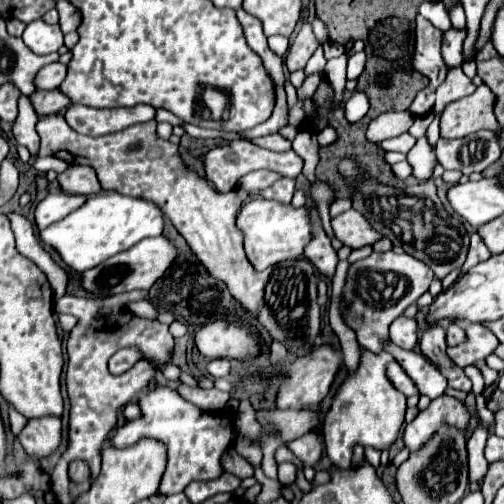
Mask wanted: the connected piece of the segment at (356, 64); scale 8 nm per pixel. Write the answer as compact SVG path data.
M364 49L352 55L347 63L347 80L356 79L364 70L366 54Z

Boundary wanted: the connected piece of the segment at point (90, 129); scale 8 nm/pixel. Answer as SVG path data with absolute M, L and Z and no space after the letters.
M70 104L66 108L66 122L72 130L88 136L102 136L110 132L118 132L122 128L128 128L130 124L148 122L156 114L150 104L136 104L132 108L88 108L82 104Z

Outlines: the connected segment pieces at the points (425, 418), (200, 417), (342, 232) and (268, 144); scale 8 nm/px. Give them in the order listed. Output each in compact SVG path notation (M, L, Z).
M442 394L440 398L432 400L430 406L422 410L410 424L406 424L402 442L410 452L418 452L426 442L434 438L442 424L450 424L462 432L468 430L470 418L472 414L464 400Z
M170 388L150 390L146 394L140 394L138 400L140 400L140 404L158 404L158 410L150 408L150 406L142 406L142 418L130 420L124 426L118 426L112 432L112 438L114 438L116 448L130 446L144 436L158 438L166 444L168 466L166 466L166 472L162 476L158 492L162 492L166 496L176 494L176 492L182 492L192 480L212 480L214 476L222 474L220 454L238 436L236 428L234 428L234 414L232 412L224 412L224 416L228 418L228 426L222 428L218 414L200 410L198 406L184 400L178 392L174 392Z
M348 210L348 212L338 214L336 218L332 218L330 224L332 224L334 236L350 248L360 248L364 244L374 244L380 238L380 234L374 232L370 222L356 210Z
M274 134L274 136L268 136L268 138L266 136L264 138L254 138L252 142L258 144L260 148L268 148L268 150L274 150L274 152L284 152L284 150L292 148L292 142L286 140L280 134Z

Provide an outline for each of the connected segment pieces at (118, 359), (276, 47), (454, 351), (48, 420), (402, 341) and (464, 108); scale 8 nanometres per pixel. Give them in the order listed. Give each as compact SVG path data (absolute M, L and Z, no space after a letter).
M136 348L118 350L118 352L110 358L110 372L112 372L112 374L122 374L122 372L126 372L132 364L136 364L138 358L140 358L140 356L138 356Z
M280 35L268 37L267 41L269 48L280 57L286 54L290 46L290 40Z
M468 324L466 334L468 334L468 340L464 344L448 348L448 356L460 368L464 368L468 364L474 364L478 360L484 360L500 344L496 334L484 324Z
M58 416L28 418L26 426L18 434L18 440L30 456L42 460L42 456L48 456L60 444L60 418Z
M398 316L392 324L390 324L390 338L394 340L396 346L412 350L418 342L418 322L414 318L406 318L406 316Z
M482 84L474 94L450 102L440 118L440 128L444 138L462 138L482 128L500 130L500 124L494 116L496 96L494 92Z

